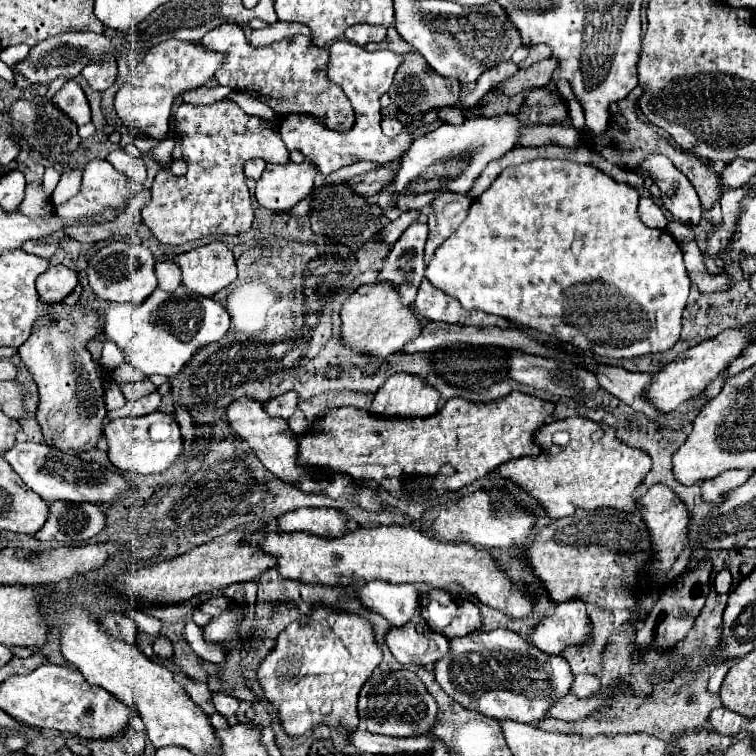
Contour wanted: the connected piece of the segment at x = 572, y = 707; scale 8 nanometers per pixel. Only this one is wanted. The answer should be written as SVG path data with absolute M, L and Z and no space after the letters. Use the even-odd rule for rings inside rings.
M567 692L561 700L557 700L557 704L553 704L553 708L549 708L549 716L559 718L559 720L581 720L587 714L591 714L595 708L601 708L605 704L607 704L605 696L593 694L585 700L579 700L571 692Z

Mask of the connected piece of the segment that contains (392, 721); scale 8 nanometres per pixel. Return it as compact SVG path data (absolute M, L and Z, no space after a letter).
M409 670L375 672L359 694L359 718L361 726L373 734L385 736L421 736L437 726L437 702L425 690L417 674Z

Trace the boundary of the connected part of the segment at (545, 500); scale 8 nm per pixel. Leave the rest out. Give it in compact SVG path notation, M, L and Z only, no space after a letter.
M567 418L543 424L535 432L535 444L555 446L549 454L539 454L533 458L519 458L501 464L493 474L495 478L505 478L515 482L521 490L533 496L549 518L563 518L575 512L575 508L615 508L621 512L631 512L637 508L633 502L633 490L643 482L651 470L651 460L645 452L627 448L617 440L615 432L587 418Z

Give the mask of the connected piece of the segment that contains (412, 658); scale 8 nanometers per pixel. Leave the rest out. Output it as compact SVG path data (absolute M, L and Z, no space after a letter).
M419 614L409 624L391 628L385 634L385 644L401 664L429 666L449 652L449 640L439 632L431 632Z

